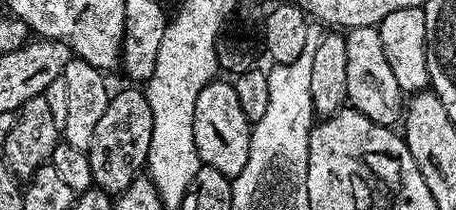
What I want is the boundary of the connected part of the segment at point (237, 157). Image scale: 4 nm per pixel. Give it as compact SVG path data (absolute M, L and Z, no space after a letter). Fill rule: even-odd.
M213 79L198 93L198 102L194 104L194 145L203 166L218 169L218 173L233 180L246 169L253 124L249 123L246 113L242 113L235 86L231 82L223 83L222 79Z

